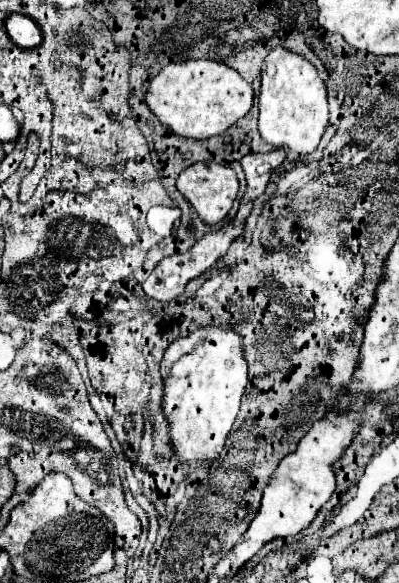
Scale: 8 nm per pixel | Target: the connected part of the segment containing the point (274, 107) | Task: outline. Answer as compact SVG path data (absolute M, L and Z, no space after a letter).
M274 47L262 67L260 87L260 135L272 147L286 147L300 155L316 151L320 137L328 125L328 101L326 81L318 75L318 69L302 55Z

